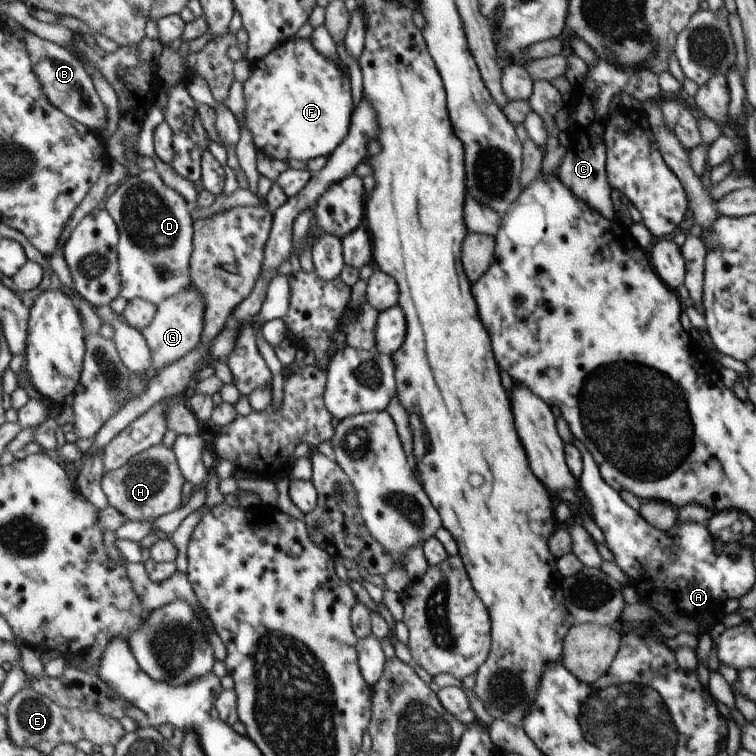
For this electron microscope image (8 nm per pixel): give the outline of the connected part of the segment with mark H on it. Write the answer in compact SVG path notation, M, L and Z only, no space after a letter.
M162 443L134 456L124 468L106 473L103 486L110 498L110 504L120 508L128 521L156 522L164 514L170 514L185 505L188 499L182 497L182 490L186 482L188 480L180 468L180 460L174 448L168 448Z

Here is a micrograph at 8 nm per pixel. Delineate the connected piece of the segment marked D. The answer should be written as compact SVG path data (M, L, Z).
M155 169L129 177L110 195L107 208L119 223L123 238L120 241L120 270L123 276L122 296L128 301L144 298L158 307L164 300L182 294L192 286L192 252L194 252L194 220L186 198L162 180Z

